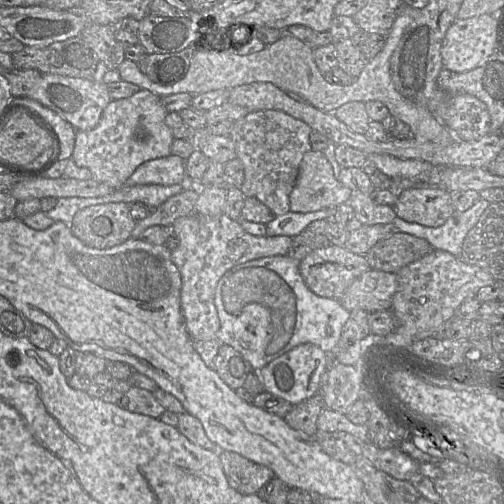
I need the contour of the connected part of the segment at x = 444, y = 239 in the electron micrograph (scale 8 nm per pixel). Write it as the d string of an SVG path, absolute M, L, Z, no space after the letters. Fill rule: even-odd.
M480 198L471 208L455 212L443 225L435 228L395 218L393 225L397 232L407 233L428 241L435 250L443 250L461 258L462 246L467 233L478 222L482 213L490 205Z

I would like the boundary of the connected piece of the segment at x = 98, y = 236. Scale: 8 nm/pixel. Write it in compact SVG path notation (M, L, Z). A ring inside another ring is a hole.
M110 202L84 208L76 213L71 231L84 245L109 249L132 237L136 221L130 215L132 204Z

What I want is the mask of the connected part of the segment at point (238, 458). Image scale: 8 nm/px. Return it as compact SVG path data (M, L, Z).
M220 451L220 459L229 484L241 494L258 494L276 476L271 468L236 452Z

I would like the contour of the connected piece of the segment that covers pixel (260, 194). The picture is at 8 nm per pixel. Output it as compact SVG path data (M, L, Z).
M262 110L248 113L234 122L230 135L237 158L244 166L245 178L241 191L246 198L256 198L276 216L290 211L292 193L304 155L311 151L312 128L283 111Z

